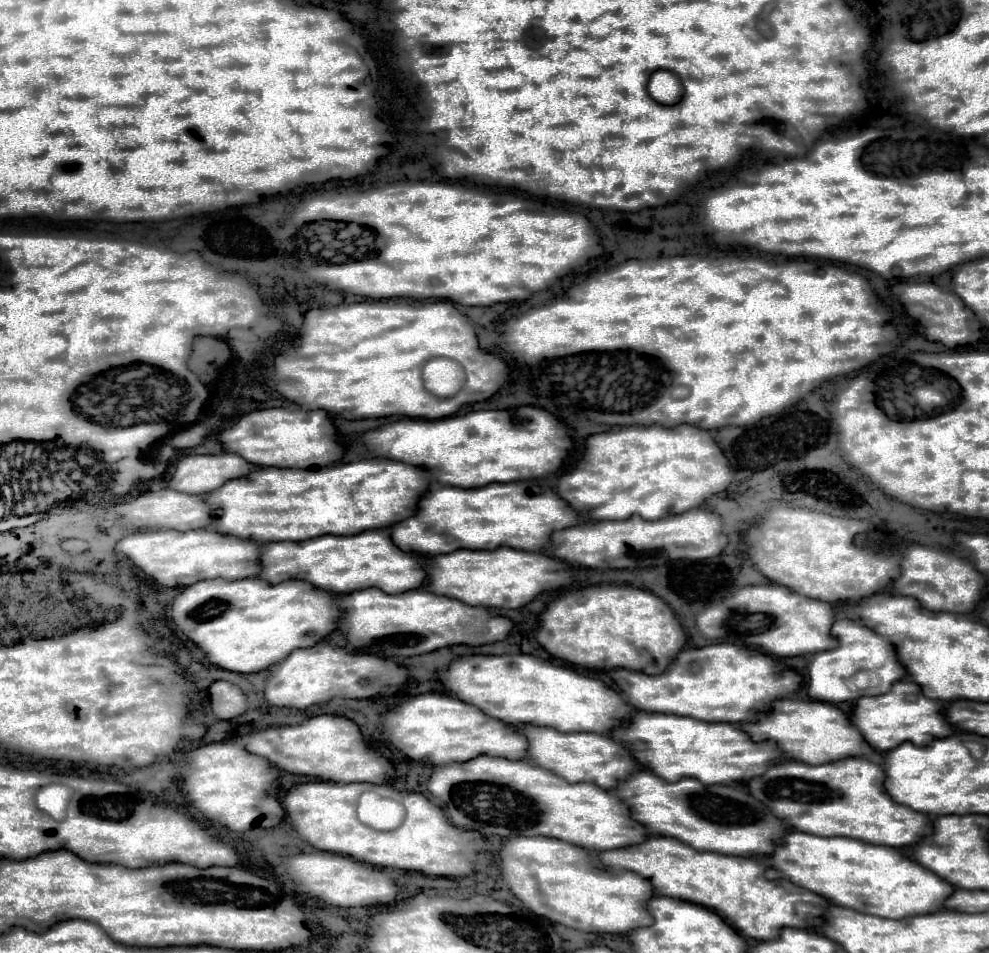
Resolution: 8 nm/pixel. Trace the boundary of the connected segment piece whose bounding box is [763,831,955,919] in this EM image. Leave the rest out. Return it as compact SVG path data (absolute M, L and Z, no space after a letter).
M793 831L785 841L785 849L773 853L773 857L763 857L763 861L769 865L769 879L787 877L795 885L829 897L835 905L889 919L945 911L945 901L955 891L951 883L919 865L905 851L847 837L817 837Z

